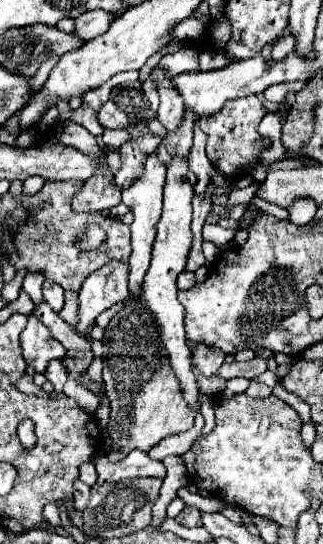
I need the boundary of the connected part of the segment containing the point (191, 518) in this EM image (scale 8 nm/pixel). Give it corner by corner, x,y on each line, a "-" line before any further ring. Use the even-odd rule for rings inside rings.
185,507
177,517
175,521
179,525
185,525
185,527
199,527
201,525
201,519
199,519
199,509
195,507

